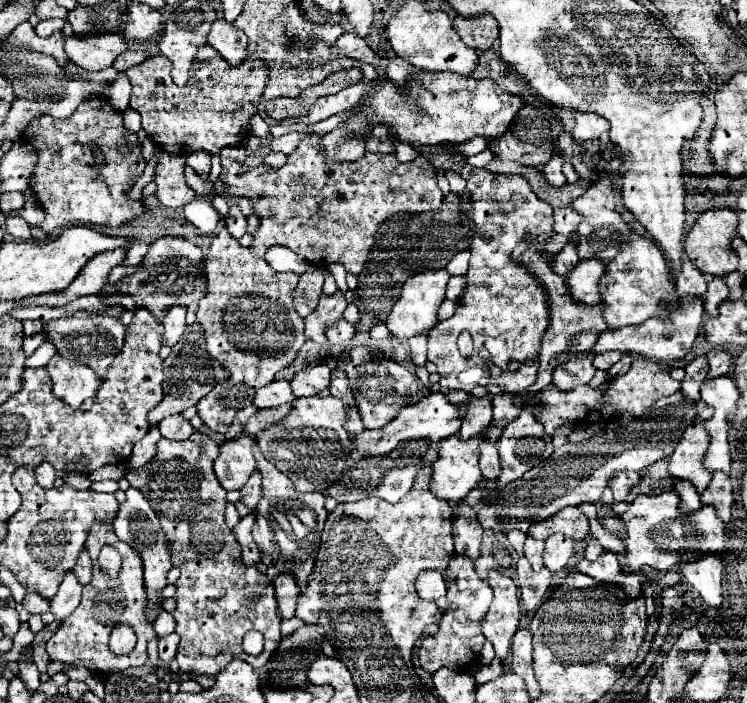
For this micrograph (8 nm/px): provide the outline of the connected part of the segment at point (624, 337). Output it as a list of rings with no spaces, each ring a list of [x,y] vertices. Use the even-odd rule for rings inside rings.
[[[685,295],[685,297],[681,297],[681,309],[677,313],[673,313],[669,321],[647,319],[641,325],[607,329],[599,335],[597,343],[593,345],[593,351],[589,351],[587,355],[597,355],[603,351],[625,351],[625,353],[637,353],[647,359],[655,359],[655,361],[663,361],[663,363],[681,359],[689,353],[695,337],[699,335],[699,329],[703,323],[703,313],[705,313],[703,299],[697,295]]]

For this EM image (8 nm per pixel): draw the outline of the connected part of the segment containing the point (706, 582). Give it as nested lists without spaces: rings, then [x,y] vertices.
[[[705,555],[695,563],[679,565],[679,571],[685,575],[689,585],[699,591],[703,601],[715,609],[721,609],[723,595],[723,563],[717,555]]]

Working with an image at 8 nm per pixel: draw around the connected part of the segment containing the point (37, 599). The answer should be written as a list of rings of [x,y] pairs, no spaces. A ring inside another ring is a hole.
[[[27,589],[27,595],[23,599],[23,607],[29,613],[37,613],[37,615],[43,615],[45,611],[49,611],[49,603],[51,601],[41,599],[41,595],[37,595],[37,591],[33,591],[33,589]]]

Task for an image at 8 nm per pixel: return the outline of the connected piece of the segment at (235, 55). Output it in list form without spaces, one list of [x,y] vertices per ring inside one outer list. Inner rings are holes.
[[[217,19],[211,27],[207,43],[219,51],[219,55],[229,65],[239,65],[247,57],[247,39],[245,33],[237,31],[233,23],[225,19]]]

